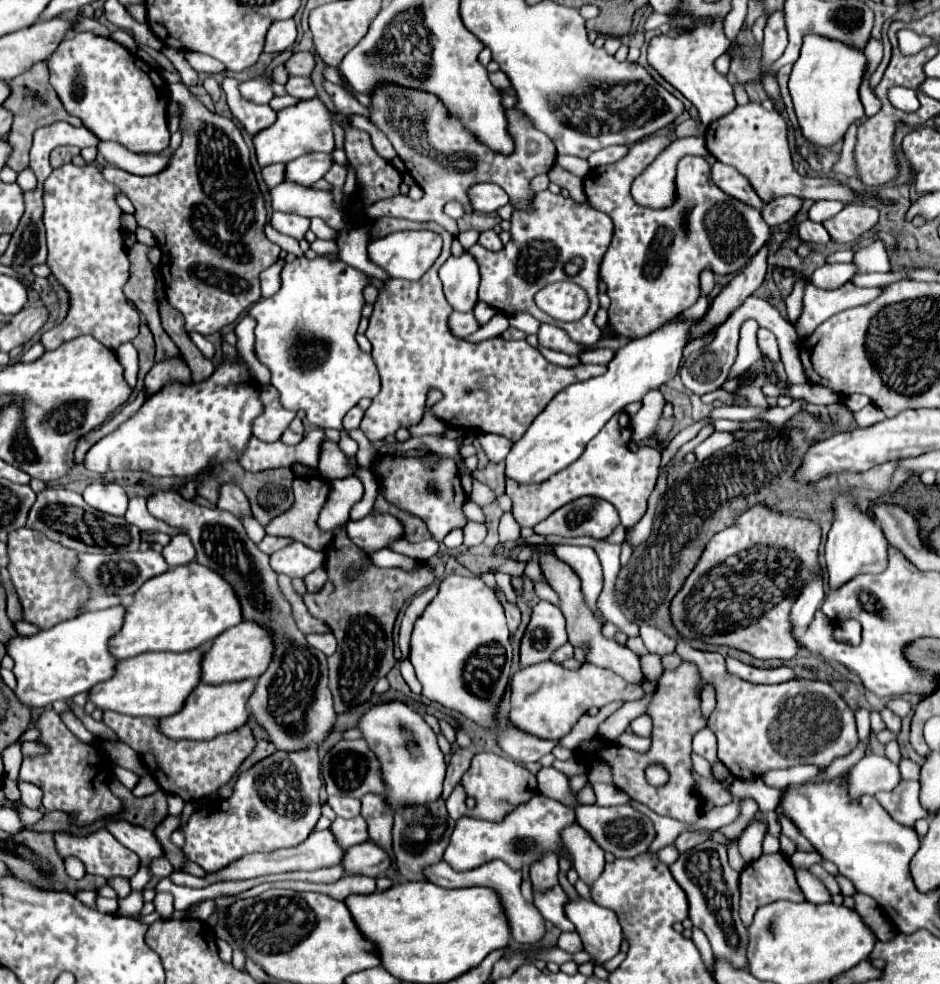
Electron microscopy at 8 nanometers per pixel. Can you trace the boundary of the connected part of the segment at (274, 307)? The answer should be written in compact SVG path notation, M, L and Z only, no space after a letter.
M316 256L314 260L308 260L308 258L296 258L294 262L288 262L282 270L282 288L270 296L270 298L262 298L258 300L252 308L250 308L250 316L256 320L256 356L258 360L270 370L272 374L272 386L280 392L280 402L286 410L304 410L306 412L306 418L308 422L316 424L318 428L326 430L326 428L334 428L334 430L344 430L342 426L342 418L346 416L346 412L356 406L360 402L360 398L366 398L366 396L376 396L378 390L380 390L380 378L378 378L378 370L374 370L374 362L370 358L370 354L364 354L360 348L358 348L358 342L354 340L356 336L356 330L358 330L358 322L360 322L360 316L362 316L362 306L364 306L364 288L370 284L370 278L368 274L344 264L342 260L328 260L328 258L320 258Z

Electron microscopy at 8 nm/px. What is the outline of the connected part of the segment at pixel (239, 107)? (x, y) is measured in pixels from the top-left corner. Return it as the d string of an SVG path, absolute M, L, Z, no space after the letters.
M224 78L222 90L226 92L228 106L230 106L232 114L242 122L242 126L246 128L246 132L248 132L250 136L256 136L258 132L266 130L266 126L272 126L272 122L276 120L276 112L274 112L270 106L254 104L254 102L246 100L246 98L240 94L240 90L238 90L238 80L234 80L234 78Z

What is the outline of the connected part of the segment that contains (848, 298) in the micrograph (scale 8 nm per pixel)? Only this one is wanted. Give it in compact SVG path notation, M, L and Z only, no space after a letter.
M806 280L802 314L794 324L798 330L798 336L800 338L810 336L816 330L816 326L820 326L824 320L828 320L842 308L864 304L868 300L874 300L878 294L880 294L878 288L861 288L850 282L835 290L822 290L822 288L816 288L810 280Z

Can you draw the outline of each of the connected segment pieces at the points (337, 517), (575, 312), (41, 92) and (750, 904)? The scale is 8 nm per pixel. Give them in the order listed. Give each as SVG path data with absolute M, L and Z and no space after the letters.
M358 476L332 480L330 496L328 496L326 506L320 512L320 518L318 518L320 524L318 526L322 530L334 532L334 526L346 524L350 520L348 518L350 508L362 498L362 492L364 492L364 486L362 486L362 480Z
M554 282L544 286L536 294L536 306L554 320L574 322L584 316L588 308L588 296L582 288L568 282Z
M46 62L34 64L26 74L20 74L18 78L14 78L10 82L10 86L12 86L12 94L4 102L4 106L14 114L14 124L12 124L12 130L8 134L8 142L12 146L12 156L10 156L8 166L12 170L16 170L16 172L22 172L24 168L28 168L28 150L32 146L32 134L34 134L36 128L48 126L52 122L60 122L60 120L64 120L64 122L80 122L80 120L66 114L56 90L48 82L48 66L46 66Z
M778 852L778 854L762 854L758 860L750 862L742 874L740 874L740 918L744 926L752 924L752 916L760 906L766 906L776 900L790 900L790 902L804 902L804 894L798 888L794 880L794 870L788 862L788 858Z

